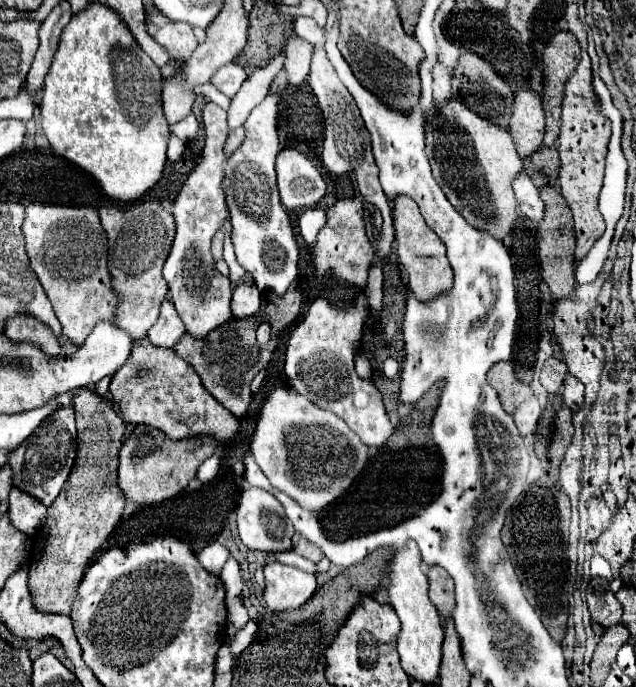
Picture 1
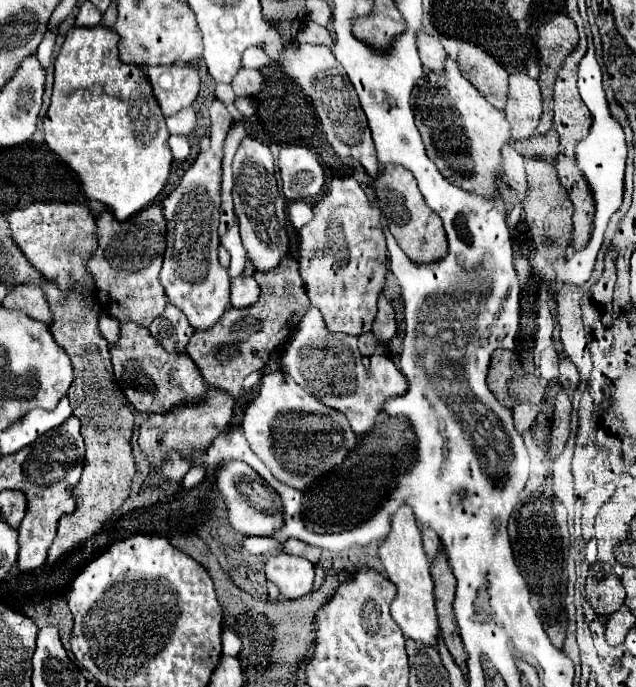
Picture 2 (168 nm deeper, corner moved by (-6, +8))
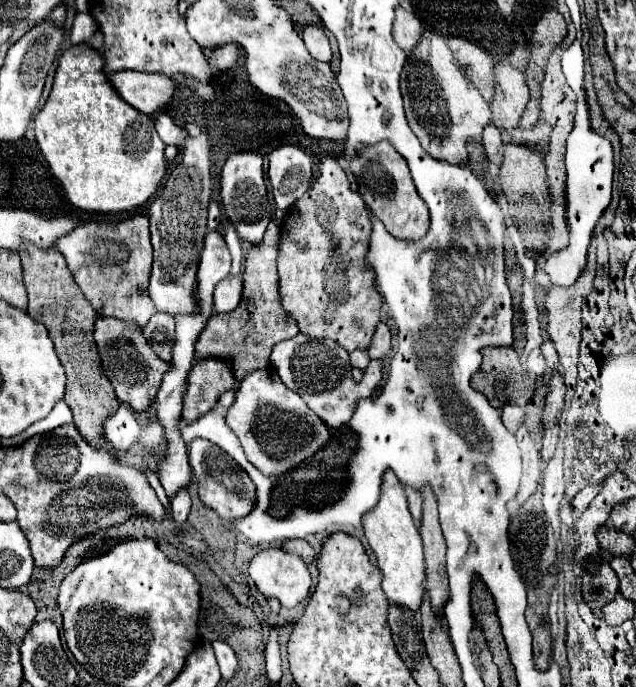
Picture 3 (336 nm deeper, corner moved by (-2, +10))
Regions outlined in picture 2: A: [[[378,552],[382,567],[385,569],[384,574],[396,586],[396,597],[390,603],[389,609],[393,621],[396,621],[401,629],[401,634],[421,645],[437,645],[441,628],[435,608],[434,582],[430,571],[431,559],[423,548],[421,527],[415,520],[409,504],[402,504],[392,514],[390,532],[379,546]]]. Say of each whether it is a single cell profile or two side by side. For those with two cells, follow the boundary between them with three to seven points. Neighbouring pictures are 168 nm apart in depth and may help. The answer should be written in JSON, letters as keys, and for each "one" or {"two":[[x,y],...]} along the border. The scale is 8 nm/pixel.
{"A":"one"}

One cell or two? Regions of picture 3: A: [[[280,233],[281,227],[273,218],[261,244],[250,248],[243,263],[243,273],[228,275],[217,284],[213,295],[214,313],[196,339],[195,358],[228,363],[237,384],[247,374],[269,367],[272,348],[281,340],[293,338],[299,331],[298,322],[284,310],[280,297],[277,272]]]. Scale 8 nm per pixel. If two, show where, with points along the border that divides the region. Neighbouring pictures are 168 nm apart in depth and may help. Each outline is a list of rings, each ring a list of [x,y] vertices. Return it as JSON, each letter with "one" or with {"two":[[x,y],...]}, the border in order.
{"A":{"two":[[241,275],[243,290],[239,304],[229,312],[214,312]]}}

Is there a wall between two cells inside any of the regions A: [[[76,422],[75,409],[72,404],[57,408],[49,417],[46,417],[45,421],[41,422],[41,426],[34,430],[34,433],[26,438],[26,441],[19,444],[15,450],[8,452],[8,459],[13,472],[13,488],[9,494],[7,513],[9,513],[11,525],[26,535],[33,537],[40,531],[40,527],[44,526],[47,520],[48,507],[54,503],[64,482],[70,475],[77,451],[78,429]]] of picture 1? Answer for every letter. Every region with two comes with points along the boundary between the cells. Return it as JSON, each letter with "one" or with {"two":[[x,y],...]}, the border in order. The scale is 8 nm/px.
{"A":{"two":[[13,487],[26,491],[47,507]]}}

